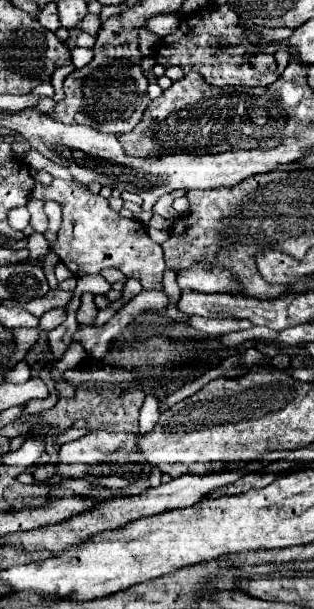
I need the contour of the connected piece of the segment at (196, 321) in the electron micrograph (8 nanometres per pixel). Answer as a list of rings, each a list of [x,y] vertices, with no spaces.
[[[201,316],[189,317],[189,325],[212,337],[217,337],[218,335],[224,335],[230,332],[247,330],[254,326],[247,319],[211,319]]]

